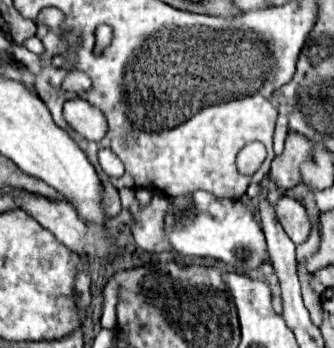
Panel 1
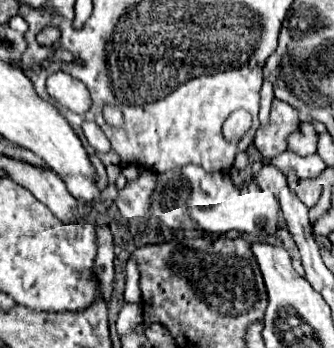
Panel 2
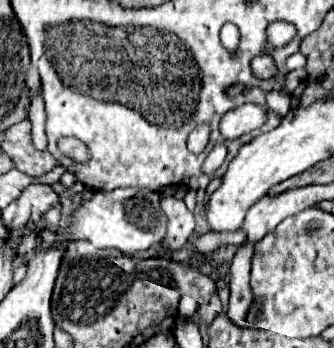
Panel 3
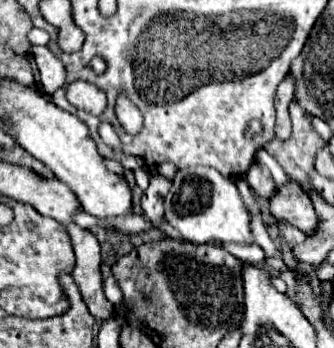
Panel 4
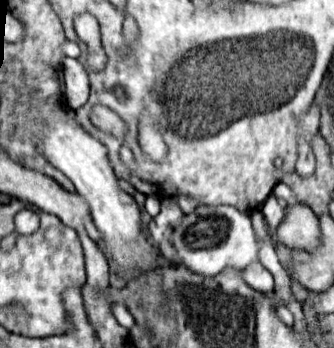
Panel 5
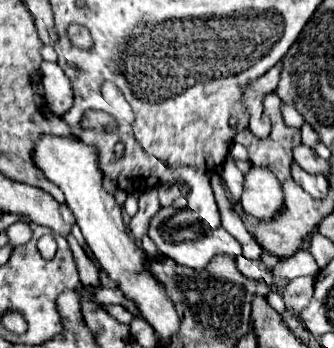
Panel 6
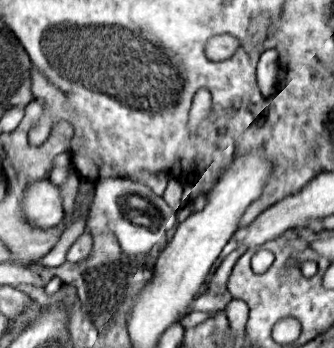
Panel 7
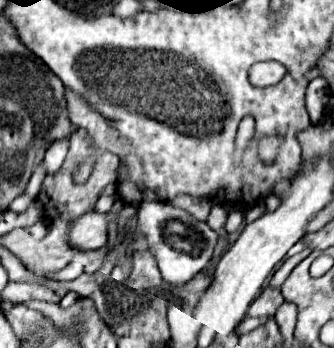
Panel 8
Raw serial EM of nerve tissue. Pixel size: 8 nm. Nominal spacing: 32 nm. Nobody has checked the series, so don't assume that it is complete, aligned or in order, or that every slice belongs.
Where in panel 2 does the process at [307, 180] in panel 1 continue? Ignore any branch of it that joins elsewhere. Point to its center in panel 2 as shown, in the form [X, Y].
[304, 142]

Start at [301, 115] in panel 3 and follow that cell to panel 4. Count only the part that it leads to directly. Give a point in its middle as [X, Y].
[51, 135]

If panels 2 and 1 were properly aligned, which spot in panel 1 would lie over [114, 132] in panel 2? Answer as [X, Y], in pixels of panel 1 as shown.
[128, 155]

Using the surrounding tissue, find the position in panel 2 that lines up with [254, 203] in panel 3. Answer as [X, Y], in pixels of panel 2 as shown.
[56, 175]

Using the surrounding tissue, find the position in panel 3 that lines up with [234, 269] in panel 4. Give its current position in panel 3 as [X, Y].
[66, 257]

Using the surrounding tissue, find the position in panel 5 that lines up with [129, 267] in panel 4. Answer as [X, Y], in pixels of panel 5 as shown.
[140, 293]

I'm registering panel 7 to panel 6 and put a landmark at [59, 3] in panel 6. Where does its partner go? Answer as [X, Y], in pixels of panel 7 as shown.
[240, 15]

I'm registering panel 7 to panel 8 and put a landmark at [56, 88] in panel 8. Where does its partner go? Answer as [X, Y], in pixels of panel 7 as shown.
[22, 61]

